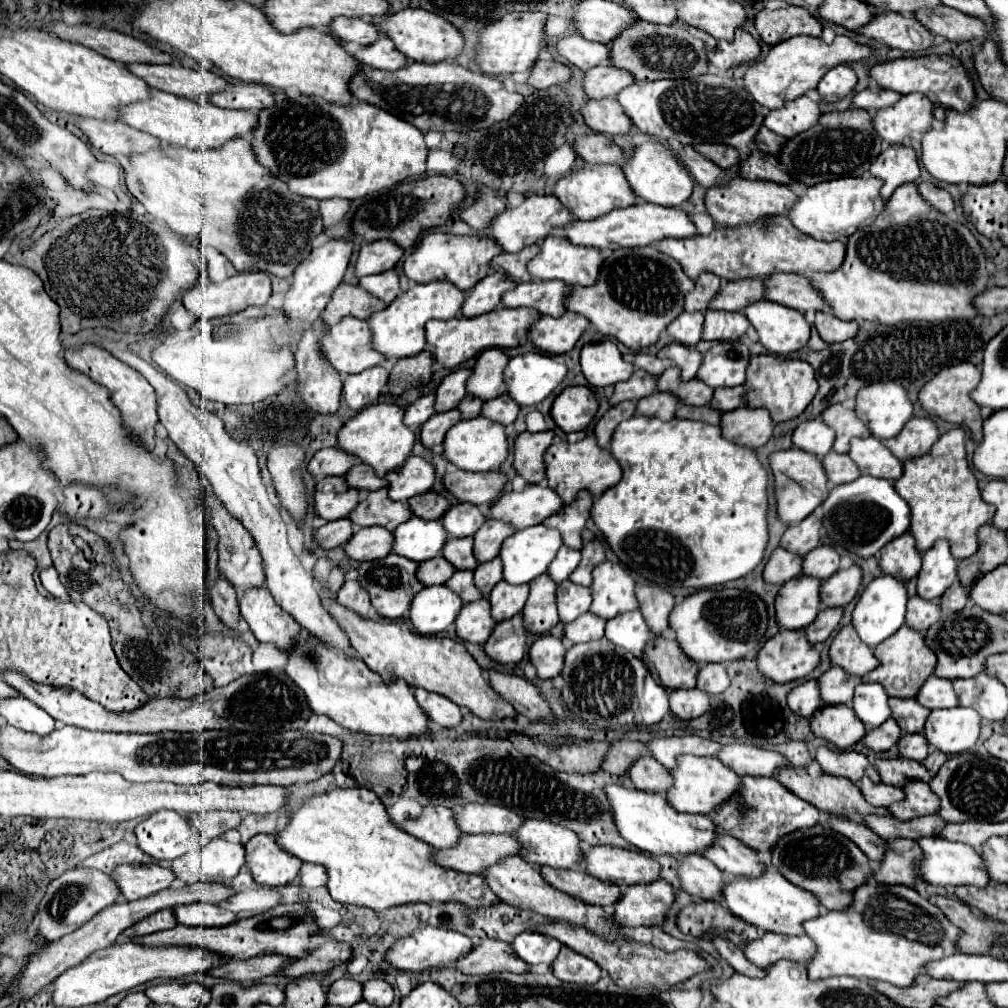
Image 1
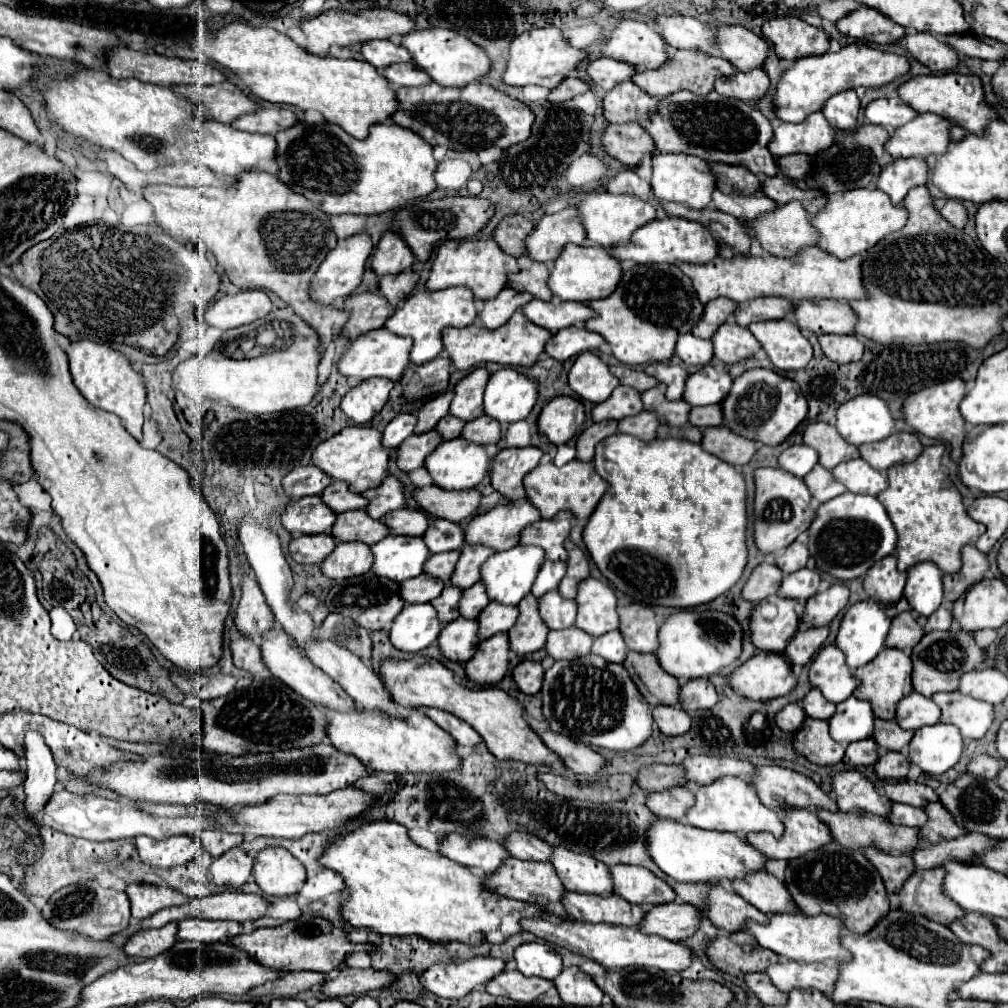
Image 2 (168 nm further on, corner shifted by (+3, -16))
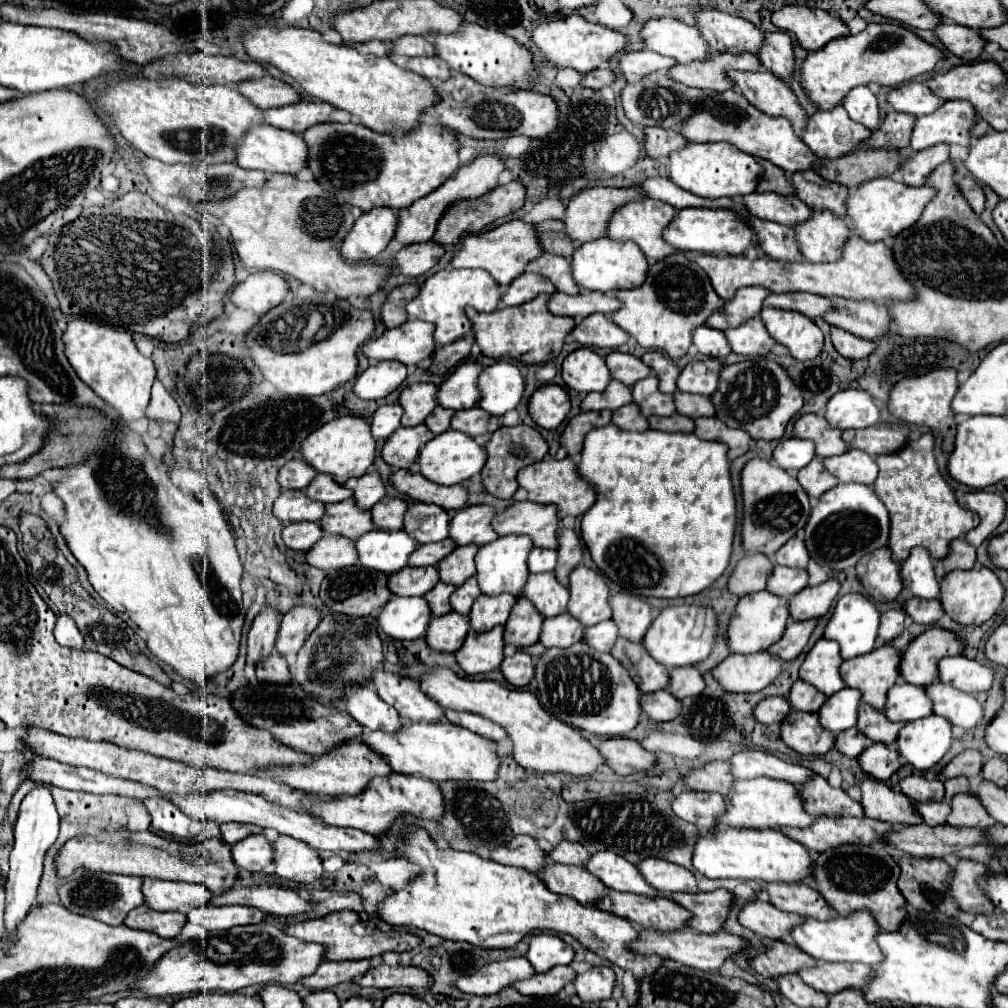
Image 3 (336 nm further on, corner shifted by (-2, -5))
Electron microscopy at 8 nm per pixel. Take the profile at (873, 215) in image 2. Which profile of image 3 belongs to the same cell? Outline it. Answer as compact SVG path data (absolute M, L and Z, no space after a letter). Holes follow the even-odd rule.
M877 177L871 181L861 183L859 187L849 189L849 197L845 201L847 207L847 223L851 225L851 231L865 239L865 241L889 241L893 239L899 231L911 227L921 211L925 209L927 201L931 201L931 197L935 195L935 191L927 185L921 187L907 187L891 177Z

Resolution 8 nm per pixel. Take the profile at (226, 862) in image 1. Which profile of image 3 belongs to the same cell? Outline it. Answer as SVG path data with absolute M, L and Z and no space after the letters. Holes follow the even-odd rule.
M249 835L231 847L233 861L239 869L259 873L271 863L273 849L263 835Z

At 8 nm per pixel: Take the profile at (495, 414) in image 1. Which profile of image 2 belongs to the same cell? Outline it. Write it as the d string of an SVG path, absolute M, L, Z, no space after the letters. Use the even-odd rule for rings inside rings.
M484 414L464 424L462 438L470 442L478 442L478 444L496 444L500 440L500 424Z

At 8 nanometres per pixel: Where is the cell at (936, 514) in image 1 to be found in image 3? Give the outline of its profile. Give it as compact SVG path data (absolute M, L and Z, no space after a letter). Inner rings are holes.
M931 433L921 435L917 441L909 441L903 449L891 455L879 455L879 477L875 481L875 493L891 513L891 541L889 549L895 561L903 563L911 549L923 545L931 557L943 559L951 555L951 541L969 533L979 525L979 515L969 509L961 509L953 487L941 477L935 455L935 439Z

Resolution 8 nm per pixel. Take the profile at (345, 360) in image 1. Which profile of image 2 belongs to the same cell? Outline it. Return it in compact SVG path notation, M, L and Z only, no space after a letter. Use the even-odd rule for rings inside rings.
M386 328L372 330L352 342L348 352L340 358L338 370L344 376L358 376L362 380L380 376L380 378L388 378L388 380L396 382L402 378L402 372L406 370L406 366L410 362L410 348L412 348L412 340L408 336L402 336L402 338L392 336L392 332L386 332Z

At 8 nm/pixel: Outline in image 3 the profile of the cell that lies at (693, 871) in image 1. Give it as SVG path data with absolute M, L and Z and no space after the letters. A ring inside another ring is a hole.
M755 899L755 901L749 901L739 911L737 921L761 937L783 939L789 935L791 925L799 925L799 921L803 921L803 917L795 915L795 913L781 911L767 901Z

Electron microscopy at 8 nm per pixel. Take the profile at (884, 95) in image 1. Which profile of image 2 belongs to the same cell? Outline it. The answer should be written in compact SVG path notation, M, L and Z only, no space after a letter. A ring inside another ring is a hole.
M900 98L874 100L866 106L864 112L866 112L866 118L870 124L884 126L886 130L900 128L902 124L908 124L910 120L914 120L918 116L918 112L914 112L914 108L910 108Z

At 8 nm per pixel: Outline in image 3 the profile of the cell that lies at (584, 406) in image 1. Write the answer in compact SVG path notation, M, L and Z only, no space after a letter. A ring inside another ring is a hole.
M543 385L529 399L529 415L543 429L557 429L569 411L569 393L559 385Z

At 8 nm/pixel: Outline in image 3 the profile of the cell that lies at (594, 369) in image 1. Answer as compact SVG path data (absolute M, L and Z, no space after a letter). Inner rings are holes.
M579 347L563 361L563 381L573 391L591 393L603 391L611 381L611 373L601 355L589 347Z

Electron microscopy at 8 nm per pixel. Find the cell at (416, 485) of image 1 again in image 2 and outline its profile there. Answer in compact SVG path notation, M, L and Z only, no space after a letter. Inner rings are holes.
M386 476L378 488L370 488L370 492L362 492L362 496L368 496L366 512L374 520L382 520L384 514L404 508L402 484L394 476Z

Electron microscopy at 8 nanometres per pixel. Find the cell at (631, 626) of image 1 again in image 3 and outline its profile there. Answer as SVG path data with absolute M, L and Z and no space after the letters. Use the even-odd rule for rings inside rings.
M609 619L609 621L601 621L599 625L587 627L585 635L583 635L583 641L587 645L593 645L593 649L611 651L615 641L617 641L617 637L619 637L619 629L617 629L615 621Z

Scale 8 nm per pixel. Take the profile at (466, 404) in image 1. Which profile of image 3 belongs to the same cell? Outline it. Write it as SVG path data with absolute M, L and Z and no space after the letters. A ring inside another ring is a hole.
M435 407L433 413L427 417L425 425L435 433L441 435L443 431L447 431L451 427L451 419L455 415L455 409L445 409L445 407Z

